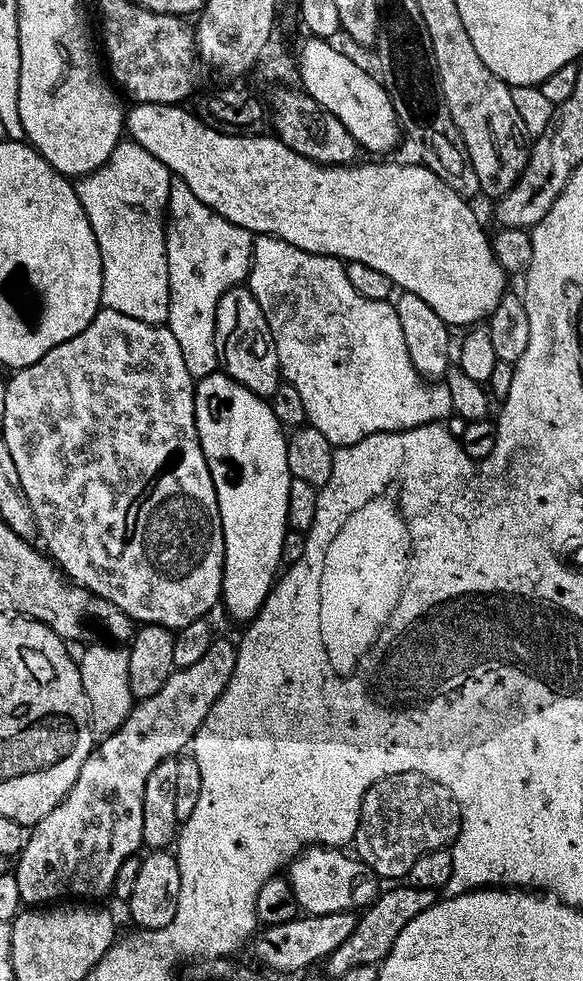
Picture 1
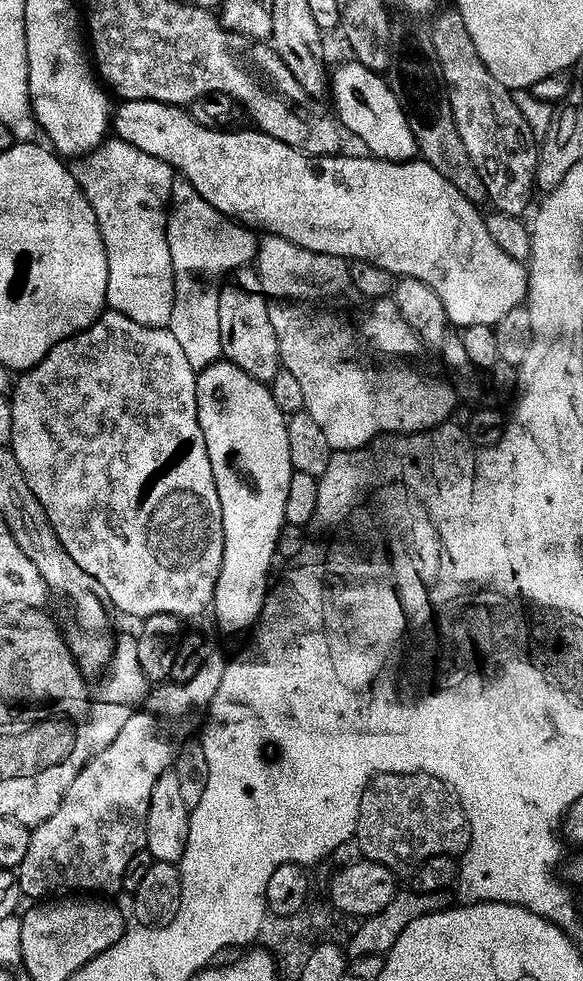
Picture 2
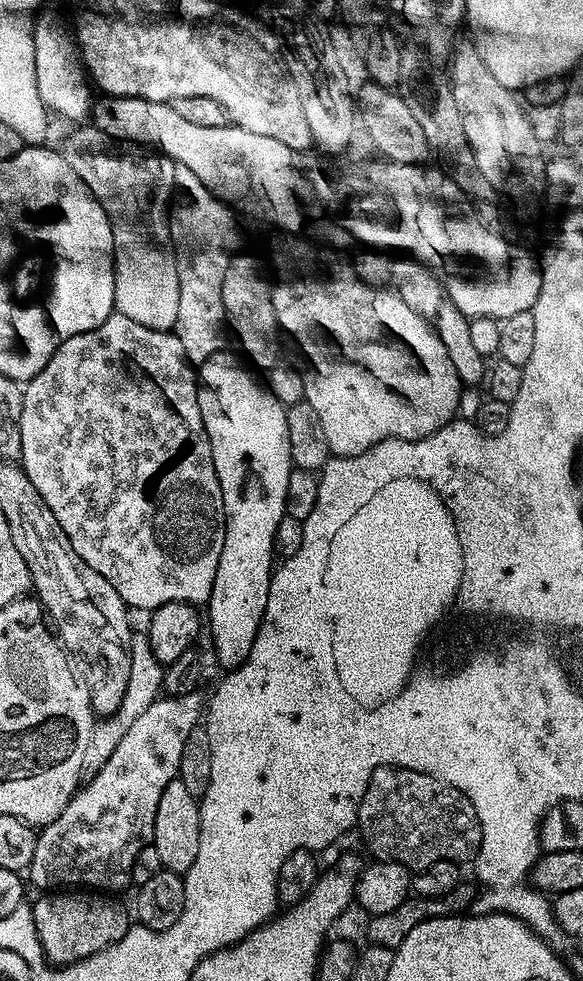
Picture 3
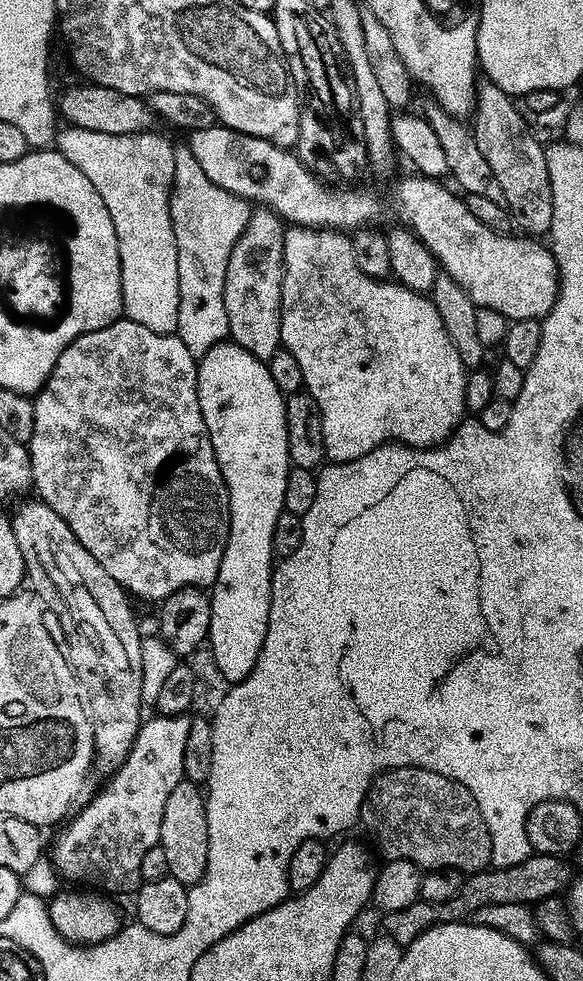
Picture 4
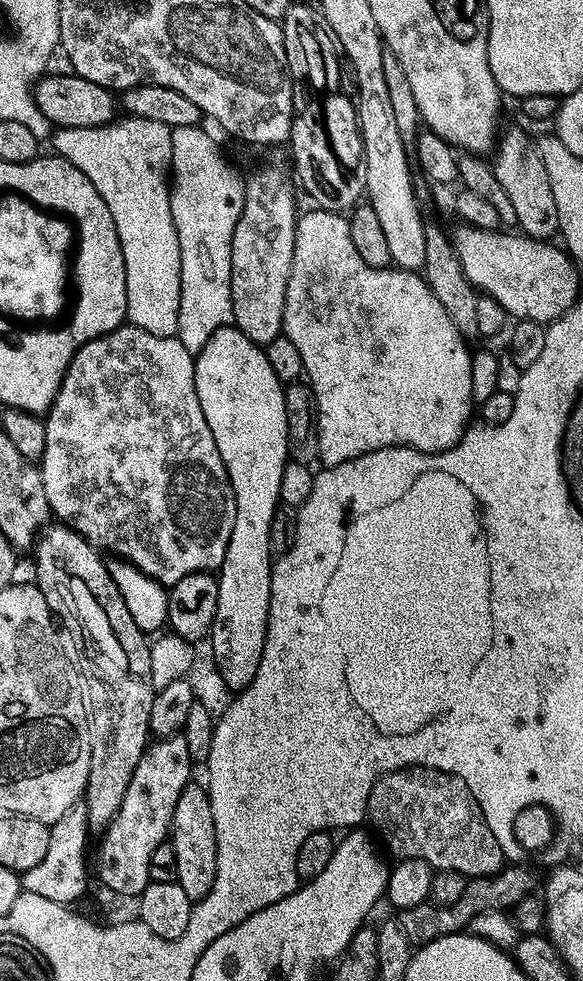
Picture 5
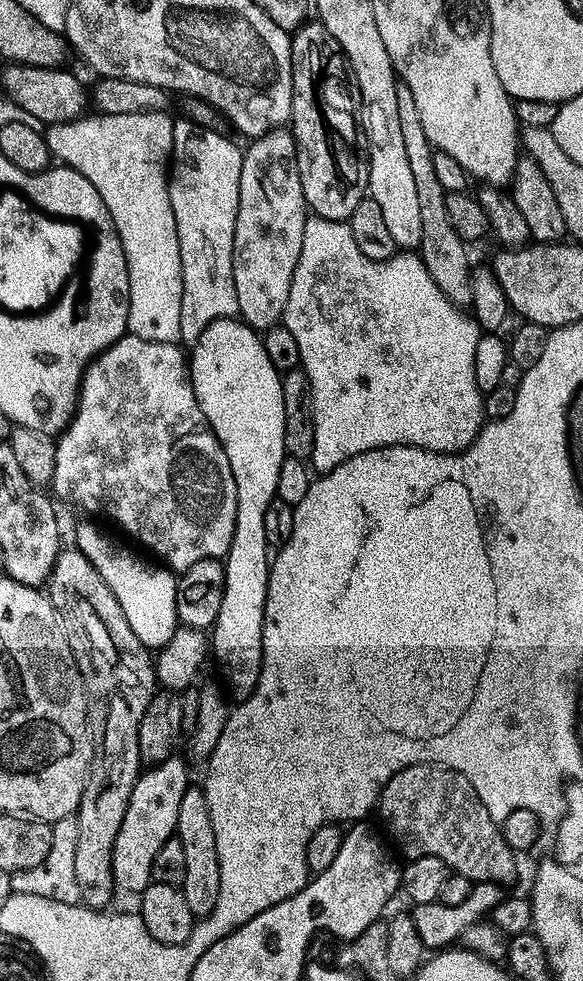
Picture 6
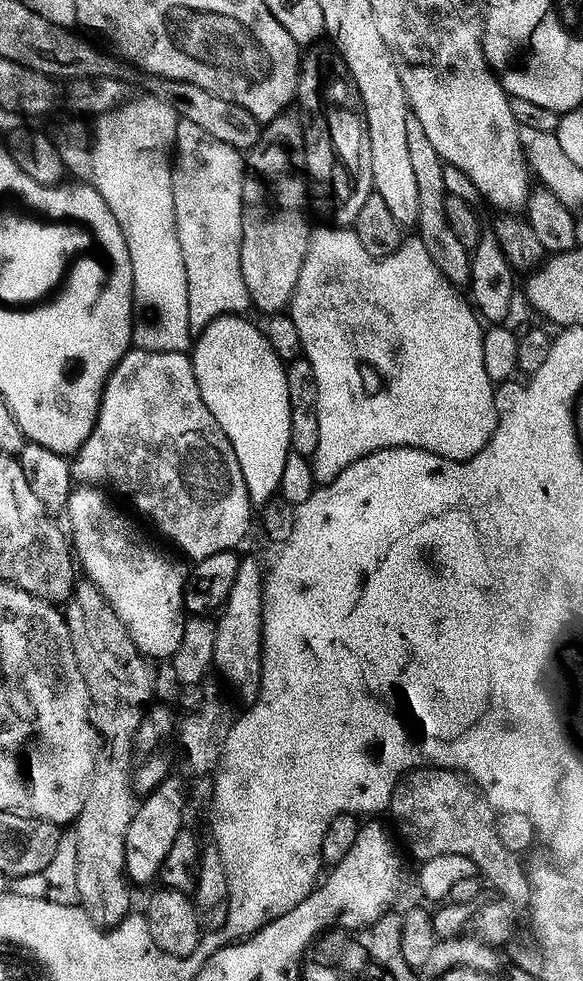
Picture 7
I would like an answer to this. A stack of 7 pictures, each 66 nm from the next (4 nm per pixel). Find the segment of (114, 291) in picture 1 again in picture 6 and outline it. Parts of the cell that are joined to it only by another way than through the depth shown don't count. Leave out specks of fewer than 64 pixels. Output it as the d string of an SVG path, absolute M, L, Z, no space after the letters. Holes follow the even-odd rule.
M167 111L163 112L139 112L138 114L110 114L109 116L103 114L85 114L80 117L79 120L72 120L69 124L61 124L59 126L52 126L47 129L46 139L48 142L48 151L53 157L56 156L61 165L78 170L78 174L82 174L82 178L86 178L90 182L90 186L94 186L94 190L98 190L98 194L102 198L102 202L106 202L106 210L110 214L110 218L114 222L116 227L116 233L118 238L122 242L122 250L126 254L126 266L128 267L128 273L130 274L130 302L128 303L128 332L138 338L146 338L146 342L166 342L167 344L174 344L180 340L180 327L182 326L182 258L180 257L180 243L178 242L178 230L176 229L176 223L174 222L174 210L170 206L170 194L168 193L168 178L170 175L170 161L172 159L172 126L174 123L173 117L168 117Z

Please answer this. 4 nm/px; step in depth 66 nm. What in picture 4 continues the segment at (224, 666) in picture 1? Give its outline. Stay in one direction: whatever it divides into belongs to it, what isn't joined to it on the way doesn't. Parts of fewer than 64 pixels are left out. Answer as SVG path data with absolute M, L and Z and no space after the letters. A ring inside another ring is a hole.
M156 714L153 717L153 720L145 719L141 723L132 743L132 749L126 754L122 766L107 777L106 783L96 792L93 800L63 825L64 833L57 838L50 858L57 873L65 881L77 880L80 883L77 885L87 886L104 894L113 894L112 892L132 894L140 887L142 858L146 850L150 850L160 842L162 813L166 806L166 798L170 798L170 790L174 790L174 786L178 786L178 782L185 779L183 751L186 748L186 736L191 724L187 715Z

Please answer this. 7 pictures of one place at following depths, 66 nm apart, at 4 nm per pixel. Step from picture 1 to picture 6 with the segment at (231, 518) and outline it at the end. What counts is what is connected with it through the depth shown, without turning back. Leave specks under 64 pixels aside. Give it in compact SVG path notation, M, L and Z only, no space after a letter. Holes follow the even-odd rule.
M229 318L227 320L215 320L210 322L210 326L206 326L206 330L202 330L202 334L198 338L198 342L191 345L190 348L190 375L192 385L196 391L196 397L200 403L202 414L208 420L208 424L212 428L212 433L218 438L218 442L222 446L222 450L226 450L226 458L230 470L234 474L234 486L238 494L238 510L236 511L236 525L234 526L234 538L228 547L228 555L223 557L224 577L226 578L226 586L222 594L222 606L218 609L218 618L216 623L210 629L210 652L214 657L216 655L216 664L220 667L220 672L224 675L223 683L226 685L227 691L232 691L233 701L242 702L254 690L254 686L258 686L258 674L262 666L262 622L264 621L264 607L266 606L266 586L268 585L268 570L270 567L270 551L268 552L268 507L271 506L272 500L277 499L276 487L278 486L278 470L282 470L282 462L286 455L284 450L284 407L282 406L282 379L281 373L276 371L274 362L270 362L270 357L266 355L264 349L264 341L261 333L257 329L251 328L239 318Z

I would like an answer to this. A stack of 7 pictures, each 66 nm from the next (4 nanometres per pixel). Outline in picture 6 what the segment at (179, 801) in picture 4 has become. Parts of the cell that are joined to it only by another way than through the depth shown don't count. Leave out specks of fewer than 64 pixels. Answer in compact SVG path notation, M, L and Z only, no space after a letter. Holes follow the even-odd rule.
M190 786L186 794L182 794L174 836L182 842L182 851L186 858L186 878L182 885L186 906L190 906L193 917L209 916L218 902L220 867L218 846L214 842L214 822L210 822L210 806L206 802L203 787Z

